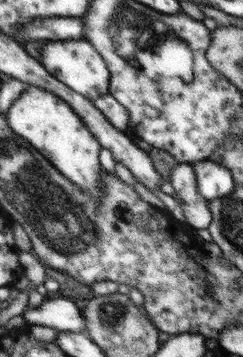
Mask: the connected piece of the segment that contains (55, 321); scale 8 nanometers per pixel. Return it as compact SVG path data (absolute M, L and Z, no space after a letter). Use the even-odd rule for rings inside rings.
M69 297L44 300L37 308L28 309L23 313L28 326L41 325L42 327L52 327L58 331L73 331L82 332L88 335L85 331L85 319L81 315L82 306L79 302Z

